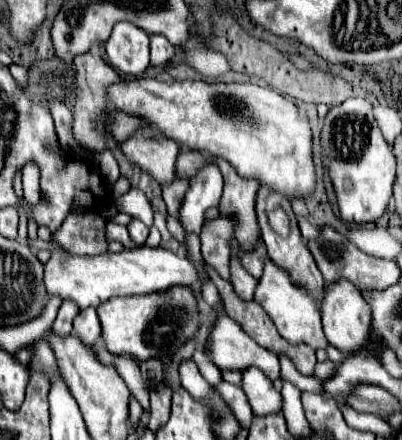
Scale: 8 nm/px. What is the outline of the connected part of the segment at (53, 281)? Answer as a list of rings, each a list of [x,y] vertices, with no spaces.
[[[127,248],[123,252],[105,252],[99,256],[79,256],[65,250],[53,250],[49,262],[45,264],[43,284],[47,296],[71,300],[79,308],[99,306],[113,296],[139,296],[149,292],[163,292],[177,284],[191,286],[195,294],[201,292],[201,282],[197,270],[183,256],[177,256],[165,248]]]

